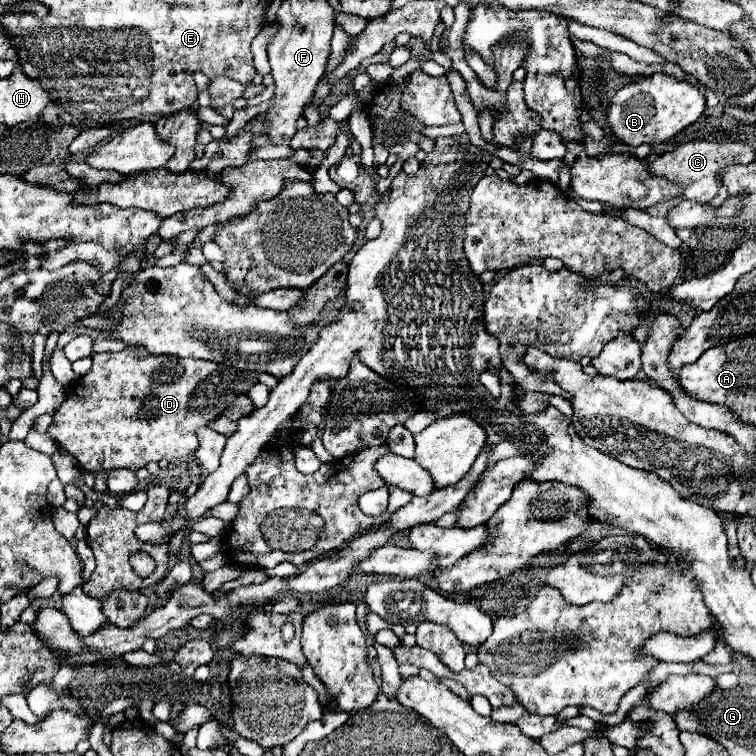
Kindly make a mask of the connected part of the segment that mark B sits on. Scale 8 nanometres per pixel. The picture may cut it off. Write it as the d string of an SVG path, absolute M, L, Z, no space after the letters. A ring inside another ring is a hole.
M666 74L646 76L642 82L634 82L618 90L608 108L608 124L616 138L624 144L640 146L640 144L660 144L676 136L686 126L694 124L704 112L706 100L698 86L678 80Z

